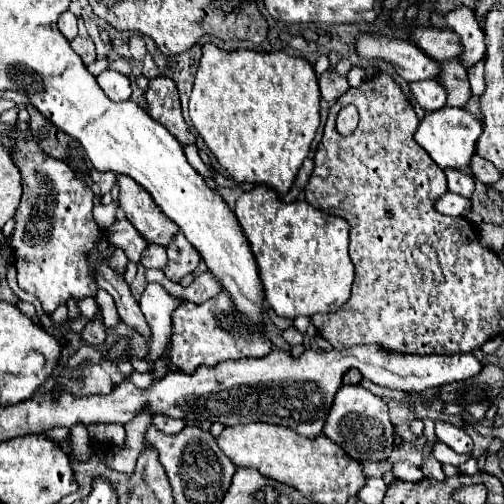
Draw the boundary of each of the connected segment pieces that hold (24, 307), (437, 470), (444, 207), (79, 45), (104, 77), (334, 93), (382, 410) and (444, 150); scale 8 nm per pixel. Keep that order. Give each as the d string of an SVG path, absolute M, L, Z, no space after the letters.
M20 300L18 304L15 305L22 313L27 315L37 327L46 330L42 323L38 320L33 304Z
M430 456L428 462L424 462L422 472L424 472L424 476L434 478L434 480L438 480L438 482L444 482L444 480L446 480L446 474L442 472L442 464L440 464L434 456Z
M446 192L442 198L438 198L436 202L436 210L448 216L464 216L468 218L472 212L472 202L470 198L462 198L454 192Z
M82 16L78 18L78 36L70 42L72 44L72 48L80 54L80 58L82 58L82 62L86 64L86 66L90 66L94 60L96 60L96 52L94 52L94 42L90 40L90 36L88 36L88 32L86 32L86 28L84 28L84 20L82 20Z
M106 70L96 80L98 80L98 86L104 90L104 94L110 100L114 100L114 102L130 100L132 88L130 88L130 80L124 74L120 74L116 70Z
M328 68L328 70L320 76L318 84L320 84L322 98L328 100L328 102L336 102L336 100L340 98L340 94L344 94L344 92L350 90L348 80L346 80L344 76L340 76L334 68Z
M340 386L326 418L324 434L356 460L386 460L394 448L394 428L388 418L388 406L380 396L360 386Z
M444 106L440 110L424 116L424 120L420 122L414 138L440 168L444 168L444 170L446 168L464 170L464 168L470 166L470 158L476 154L476 142L478 142L480 134L482 134L482 124L476 116L472 116L464 108Z

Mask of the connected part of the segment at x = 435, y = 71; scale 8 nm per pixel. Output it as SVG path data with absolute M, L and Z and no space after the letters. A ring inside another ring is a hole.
M360 34L356 46L362 58L382 58L390 62L406 82L438 80L438 74L442 74L440 62L410 42L392 40L382 34Z

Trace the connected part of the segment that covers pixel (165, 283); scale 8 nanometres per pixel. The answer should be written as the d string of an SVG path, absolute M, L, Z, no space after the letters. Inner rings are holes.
M149 269L146 271L146 280L154 281L162 285L169 293L184 298L188 302L194 302L194 304L202 304L214 296L218 296L222 292L218 280L204 272L204 274L198 274L194 278L194 282L188 287L184 288L179 283L173 283L168 280L161 270Z

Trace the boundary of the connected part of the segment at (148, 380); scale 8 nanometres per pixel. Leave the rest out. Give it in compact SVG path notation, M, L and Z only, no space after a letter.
M134 372L132 376L128 376L128 380L130 380L130 382L134 382L134 386L138 386L138 388L146 388L146 386L152 386L154 376L152 376L150 372L146 372L146 374Z

